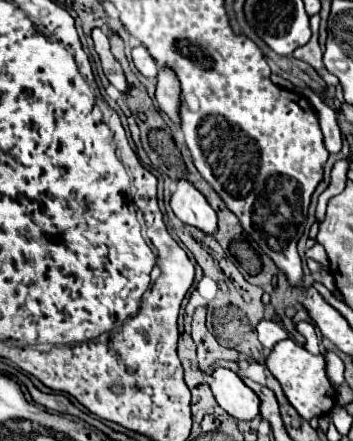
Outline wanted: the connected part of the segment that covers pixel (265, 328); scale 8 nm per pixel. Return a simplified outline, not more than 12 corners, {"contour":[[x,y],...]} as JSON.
{"contour":[[274,321],[258,323],[258,339],[266,349],[290,337]]}

